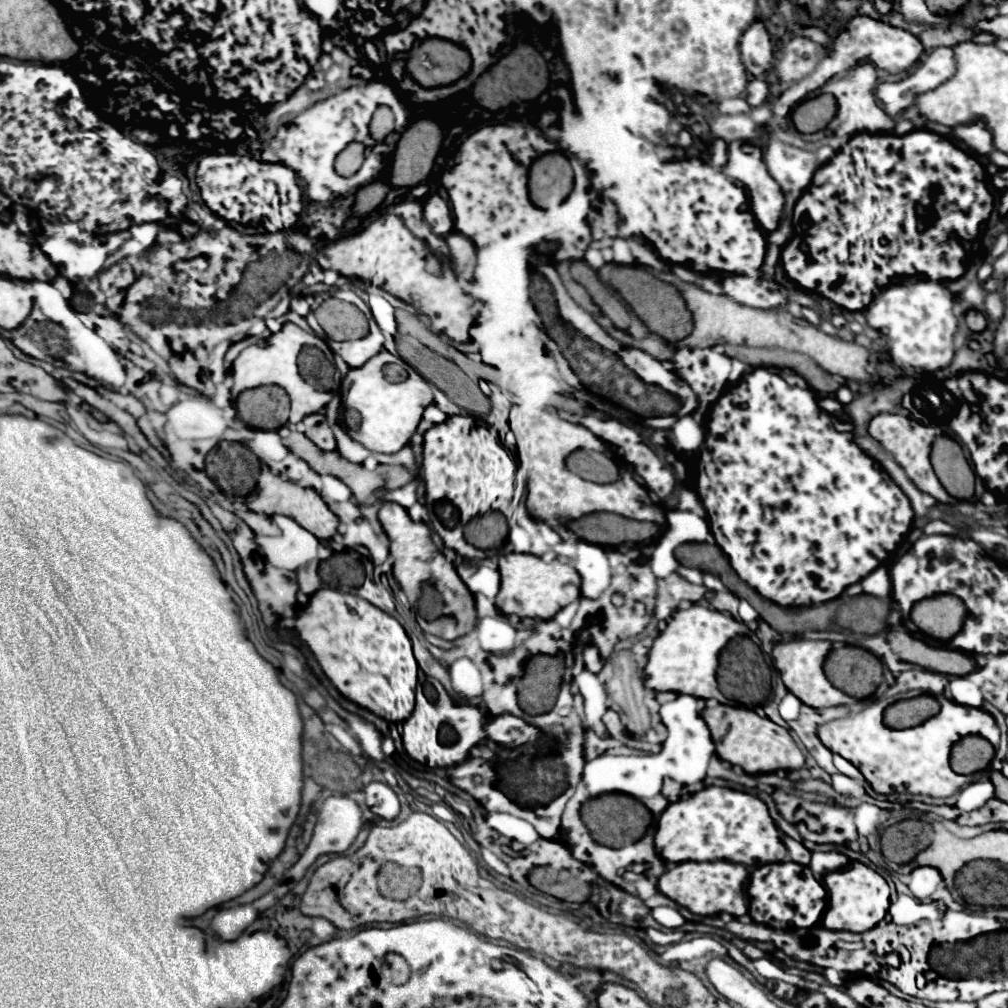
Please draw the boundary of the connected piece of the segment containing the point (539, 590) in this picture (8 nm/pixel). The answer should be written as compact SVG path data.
M553 552L544 557L529 553L507 553L499 557L498 569L501 573L501 589L497 593L495 605L505 615L545 619L553 617L565 605L581 597L579 573L571 565L561 563Z

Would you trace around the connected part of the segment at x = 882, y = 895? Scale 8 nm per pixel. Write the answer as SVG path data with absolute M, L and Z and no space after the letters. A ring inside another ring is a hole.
M851 861L849 865L845 865L839 871L833 871L829 875L825 875L823 879L825 887L827 887L827 911L823 915L823 925L827 929L835 929L835 931L869 931L873 929L879 921L883 921L883 917L889 911L889 885L887 881L873 871L871 867L859 863L859 861Z

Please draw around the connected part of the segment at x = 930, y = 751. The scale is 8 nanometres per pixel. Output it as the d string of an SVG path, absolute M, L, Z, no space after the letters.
M939 697L939 701L941 701L941 711L935 717L909 729L887 727L883 723L885 703L871 701L855 717L849 715L821 725L819 739L827 749L851 761L865 775L865 779L871 783L871 787L877 793L891 795L891 793L903 793L905 789L907 793L915 795L921 793L931 797L951 797L963 785L969 785L979 779L975 773L961 775L951 769L949 757L953 743L957 743L965 735L983 735L997 749L1001 733L995 719L987 711L967 709L963 705L955 705L955 701L949 701L945 697Z

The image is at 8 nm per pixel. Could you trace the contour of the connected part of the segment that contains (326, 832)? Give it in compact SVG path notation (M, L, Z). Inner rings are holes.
M331 795L325 799L313 839L309 847L315 847L315 859L323 853L343 853L355 841L361 831L363 817L359 805L345 795Z

